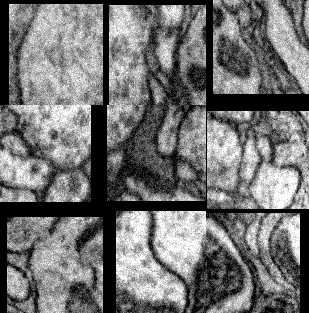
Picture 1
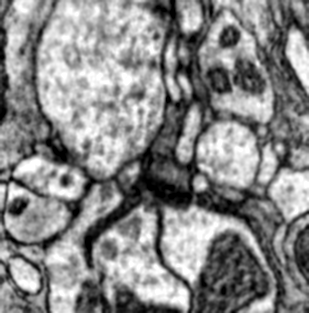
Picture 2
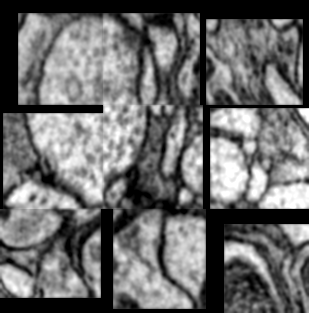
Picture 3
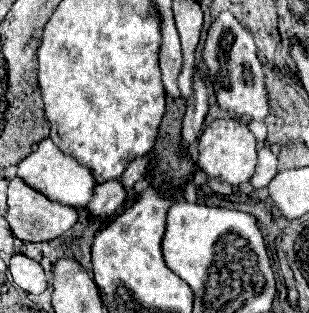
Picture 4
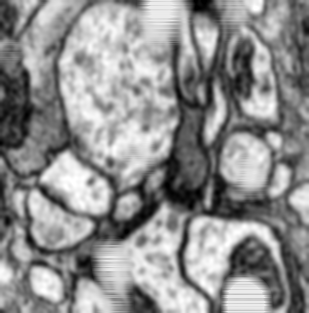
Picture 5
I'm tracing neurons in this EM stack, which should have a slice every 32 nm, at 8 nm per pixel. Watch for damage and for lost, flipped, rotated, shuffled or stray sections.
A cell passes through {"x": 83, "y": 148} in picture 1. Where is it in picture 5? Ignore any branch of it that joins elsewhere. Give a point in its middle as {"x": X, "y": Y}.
{"x": 116, "y": 77}

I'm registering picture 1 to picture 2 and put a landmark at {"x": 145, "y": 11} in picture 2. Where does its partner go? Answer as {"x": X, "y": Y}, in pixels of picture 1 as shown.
{"x": 125, "y": 11}

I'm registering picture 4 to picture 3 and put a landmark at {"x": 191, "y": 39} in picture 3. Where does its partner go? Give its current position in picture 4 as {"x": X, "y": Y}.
{"x": 216, "y": 12}

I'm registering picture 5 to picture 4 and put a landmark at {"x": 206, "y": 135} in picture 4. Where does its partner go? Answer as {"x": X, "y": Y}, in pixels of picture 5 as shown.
{"x": 224, "y": 146}

